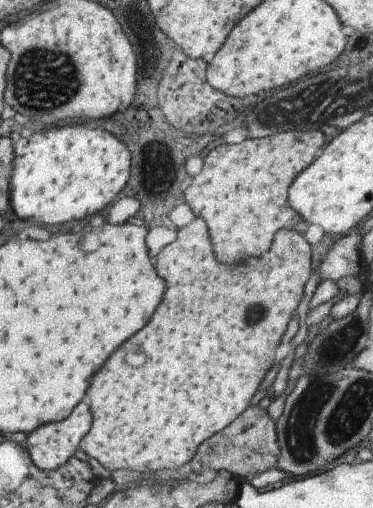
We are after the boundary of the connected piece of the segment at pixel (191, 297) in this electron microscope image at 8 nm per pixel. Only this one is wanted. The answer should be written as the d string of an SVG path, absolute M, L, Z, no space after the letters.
M194 218L190 224L186 224L186 228L176 229L176 238L160 250L160 254L156 256L154 268L156 268L158 276L162 276L166 280L164 298L158 304L158 308L154 310L150 322L140 332L130 336L122 346L118 346L110 354L110 358L104 362L104 366L94 374L94 378L86 390L86 398L88 398L90 410L92 410L92 426L79 442L80 448L90 458L97 460L106 470L131 470L144 476L145 479L148 479L156 470L166 470L166 468L172 470L188 462L201 442L230 424L248 406L254 392L259 390L260 381L272 366L274 359L279 356L281 336L284 334L286 324L296 311L304 283L311 273L310 245L300 232L278 230L274 234L272 248L268 248L268 252L264 252L264 272L260 272L260 276L238 276L238 272L234 272L230 266L226 268L214 260L210 240L206 236L206 224L202 218Z

